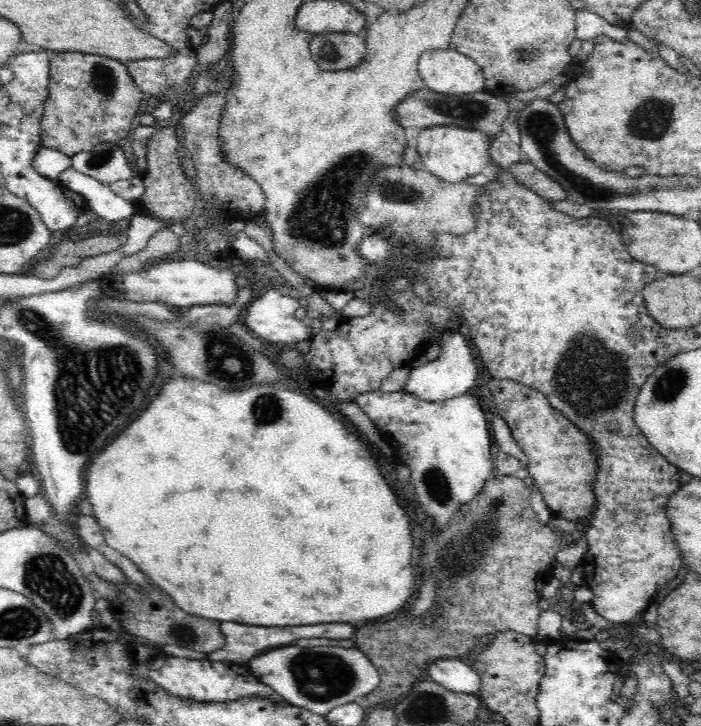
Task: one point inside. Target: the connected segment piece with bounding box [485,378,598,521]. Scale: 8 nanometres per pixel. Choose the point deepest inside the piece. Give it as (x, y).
(559, 458)

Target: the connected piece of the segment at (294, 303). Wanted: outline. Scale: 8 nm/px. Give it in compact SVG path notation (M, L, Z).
M270 288L266 290L264 295L259 298L255 298L254 302L246 308L246 316L244 316L244 324L260 338L264 340L270 340L270 342L300 342L307 338L314 337L316 332L322 330L322 320L316 318L308 323L300 322L294 318L294 312L301 307L302 304L295 298L290 296L284 296L276 290L276 288Z

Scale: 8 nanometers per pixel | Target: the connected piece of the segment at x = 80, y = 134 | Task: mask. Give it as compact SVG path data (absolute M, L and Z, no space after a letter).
M50 51L50 82L40 121L41 144L73 157L76 153L92 150L102 142L127 142L132 120L140 108L140 98L141 88L128 72L128 67L120 61L98 54Z

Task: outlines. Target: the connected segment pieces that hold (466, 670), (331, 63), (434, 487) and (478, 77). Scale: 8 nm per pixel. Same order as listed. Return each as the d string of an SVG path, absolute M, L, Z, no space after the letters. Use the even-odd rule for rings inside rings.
M442 658L425 669L430 680L452 692L476 695L480 690L480 674L465 660Z
M326 32L310 40L312 59L322 70L350 70L364 61L367 43L362 33Z
M380 390L358 394L351 398L370 417L383 437L393 446L397 446L400 460L411 470L411 484L415 486L425 514L432 520L434 532L447 530L448 522L482 492L486 481L494 476L489 415L484 410L482 400L470 392L443 402L428 402L400 392L381 392Z
M456 49L428 50L418 63L425 88L442 94L472 94L486 90L481 66Z

